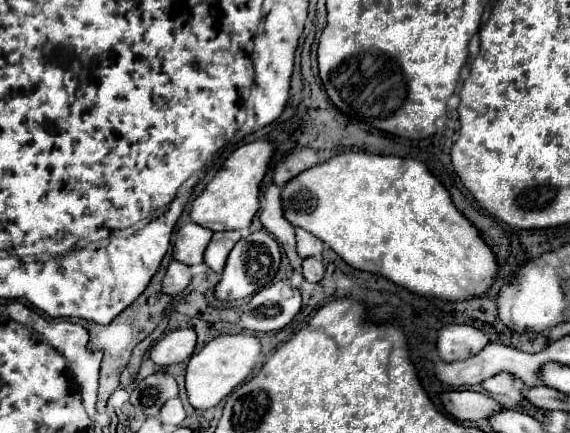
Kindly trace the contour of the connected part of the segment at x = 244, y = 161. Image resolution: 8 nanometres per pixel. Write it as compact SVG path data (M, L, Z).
M256 140L236 148L216 172L216 176L208 182L204 192L192 202L190 218L192 222L206 226L212 232L224 230L248 230L254 214L260 206L260 182L268 170L270 156L274 146L268 140Z

